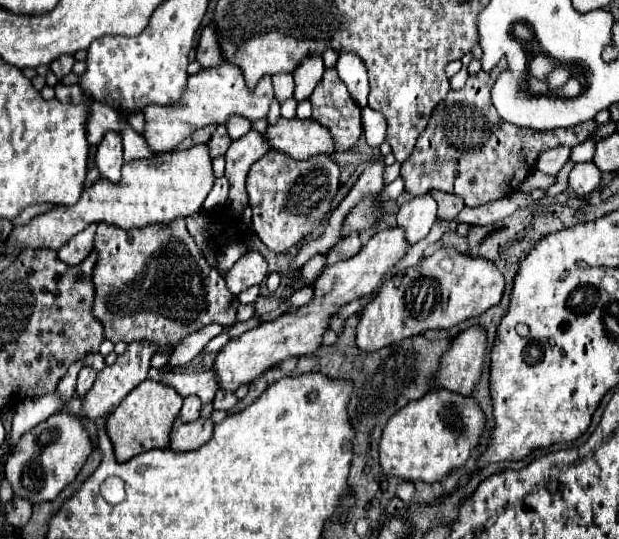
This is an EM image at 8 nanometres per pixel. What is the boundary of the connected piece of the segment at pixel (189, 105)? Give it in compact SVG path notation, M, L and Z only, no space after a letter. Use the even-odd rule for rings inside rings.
M223 62L215 68L201 68L197 74L189 76L187 92L183 92L183 100L179 100L179 104L171 104L167 108L151 104L151 108L143 112L145 128L141 136L145 138L147 146L153 152L169 152L197 128L203 128L207 124L225 124L225 120L231 114L241 114L247 120L265 118L271 100L273 100L271 76L263 76L257 88L251 92L245 86L243 74L239 72L237 66Z

